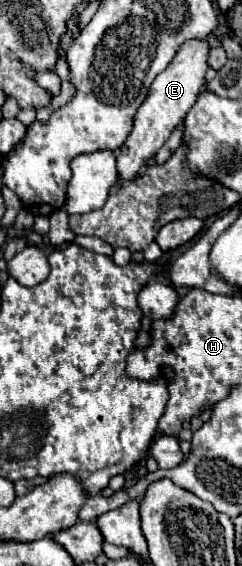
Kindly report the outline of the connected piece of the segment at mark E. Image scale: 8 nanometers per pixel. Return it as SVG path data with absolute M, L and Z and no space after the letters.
M187 40L177 56L171 60L171 64L153 80L153 84L147 90L147 98L139 106L135 118L133 118L133 130L123 142L119 150L115 150L117 158L117 174L119 184L121 182L133 182L141 170L141 166L151 160L159 148L167 142L171 132L183 122L187 110L195 104L197 94L203 90L205 84L205 72L207 72L207 54L209 44L207 40Z

